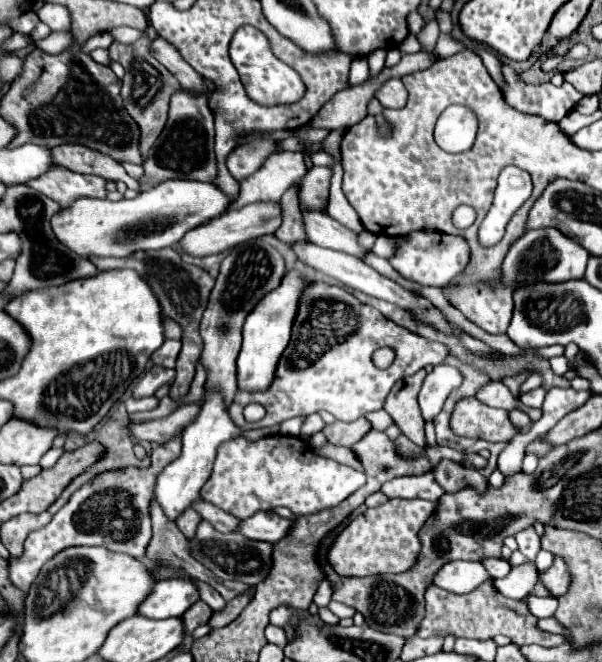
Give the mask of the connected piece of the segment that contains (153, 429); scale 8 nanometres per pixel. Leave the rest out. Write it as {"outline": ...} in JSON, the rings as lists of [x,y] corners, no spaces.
{"outline":[[[200,402],[198,404],[186,404],[178,410],[174,410],[170,416],[160,418],[160,420],[144,420],[144,422],[128,422],[128,432],[138,440],[138,442],[156,442],[156,444],[164,444],[168,442],[174,434],[182,432],[184,426],[188,426],[200,410]]]}

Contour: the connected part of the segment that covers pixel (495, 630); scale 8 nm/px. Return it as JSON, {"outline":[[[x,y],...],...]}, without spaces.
{"outline":[[[494,580],[484,582],[480,588],[476,588],[472,594],[452,594],[448,590],[442,590],[438,586],[430,586],[426,590],[426,618],[420,624],[418,636],[420,638],[430,638],[430,634],[438,636],[462,636],[462,638],[494,638],[498,634],[508,636],[514,644],[524,646],[524,644],[542,644],[542,646],[560,646],[564,644],[564,638],[560,634],[548,634],[536,628],[536,616],[528,612],[528,606],[524,600],[510,600],[504,598],[496,588]]]}

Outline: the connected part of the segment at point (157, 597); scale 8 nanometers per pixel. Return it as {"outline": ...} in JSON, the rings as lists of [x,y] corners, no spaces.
{"outline":[[[166,578],[156,582],[152,594],[140,604],[138,612],[146,618],[182,616],[200,600],[198,588],[188,578]]]}

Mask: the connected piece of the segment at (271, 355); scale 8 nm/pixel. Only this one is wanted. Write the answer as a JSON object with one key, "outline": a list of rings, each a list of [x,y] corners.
{"outline":[[[288,270],[284,274],[280,286],[270,290],[270,294],[266,294],[266,298],[262,298],[262,302],[258,302],[258,306],[254,306],[254,310],[248,314],[244,328],[242,328],[244,342],[242,342],[242,350],[238,356],[238,388],[264,390],[270,386],[270,382],[274,380],[276,364],[278,364],[284,348],[290,342],[292,324],[298,314],[298,302],[310,284],[312,284],[312,280],[308,276],[304,276],[296,270]]]}

